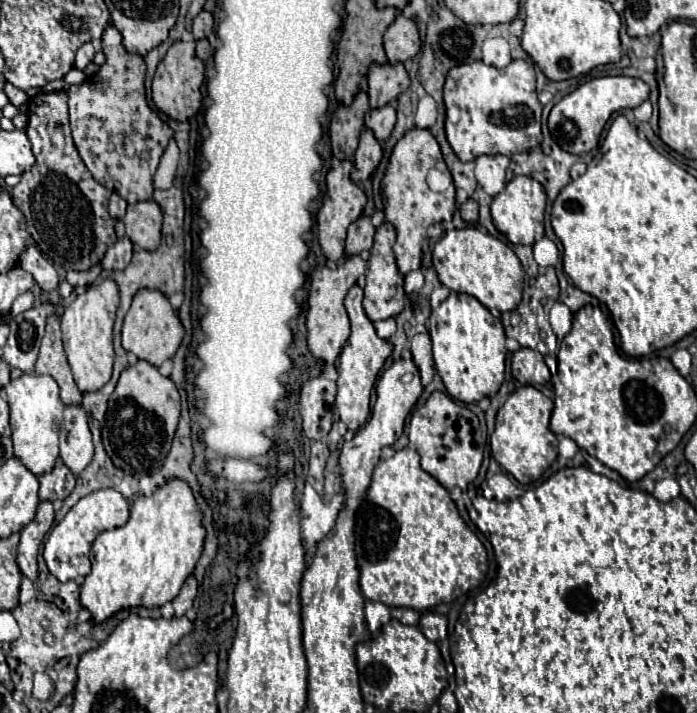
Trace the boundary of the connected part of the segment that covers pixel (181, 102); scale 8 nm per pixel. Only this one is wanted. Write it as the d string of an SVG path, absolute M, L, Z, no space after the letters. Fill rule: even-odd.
M176 41L166 57L158 63L158 69L152 79L152 101L158 109L170 115L176 121L186 121L188 117L196 115L200 109L202 93L200 87L204 83L204 63L194 53L194 41Z

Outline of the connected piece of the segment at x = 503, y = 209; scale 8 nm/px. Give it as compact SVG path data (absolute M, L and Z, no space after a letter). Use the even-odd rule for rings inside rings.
M514 177L502 193L498 193L492 201L492 219L496 229L510 241L520 245L532 245L534 241L544 237L544 207L546 207L546 191L532 177Z

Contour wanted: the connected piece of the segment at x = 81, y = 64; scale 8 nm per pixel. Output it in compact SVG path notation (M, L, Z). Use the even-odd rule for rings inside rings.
M84 43L80 49L78 49L78 53L76 53L76 67L78 69L84 69L90 61L92 61L92 57L94 57L94 47L92 47L92 43Z

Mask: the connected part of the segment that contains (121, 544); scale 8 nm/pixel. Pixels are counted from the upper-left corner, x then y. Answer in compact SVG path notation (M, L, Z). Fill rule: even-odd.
M174 477L158 485L152 495L138 495L128 523L100 533L92 543L92 571L82 585L82 605L100 623L122 607L160 607L172 601L198 563L204 539L202 511L186 481Z

